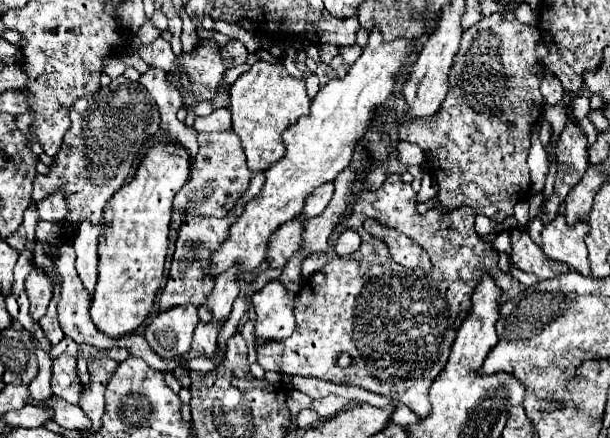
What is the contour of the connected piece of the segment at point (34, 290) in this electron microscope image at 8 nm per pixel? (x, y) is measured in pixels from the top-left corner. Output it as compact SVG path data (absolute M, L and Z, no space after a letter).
M33 267L31 273L27 275L25 293L31 301L29 315L31 315L33 321L39 321L39 317L43 317L43 313L47 309L47 303L53 299L53 287L55 287L57 281L61 281L61 275L57 271L51 275L43 269Z

